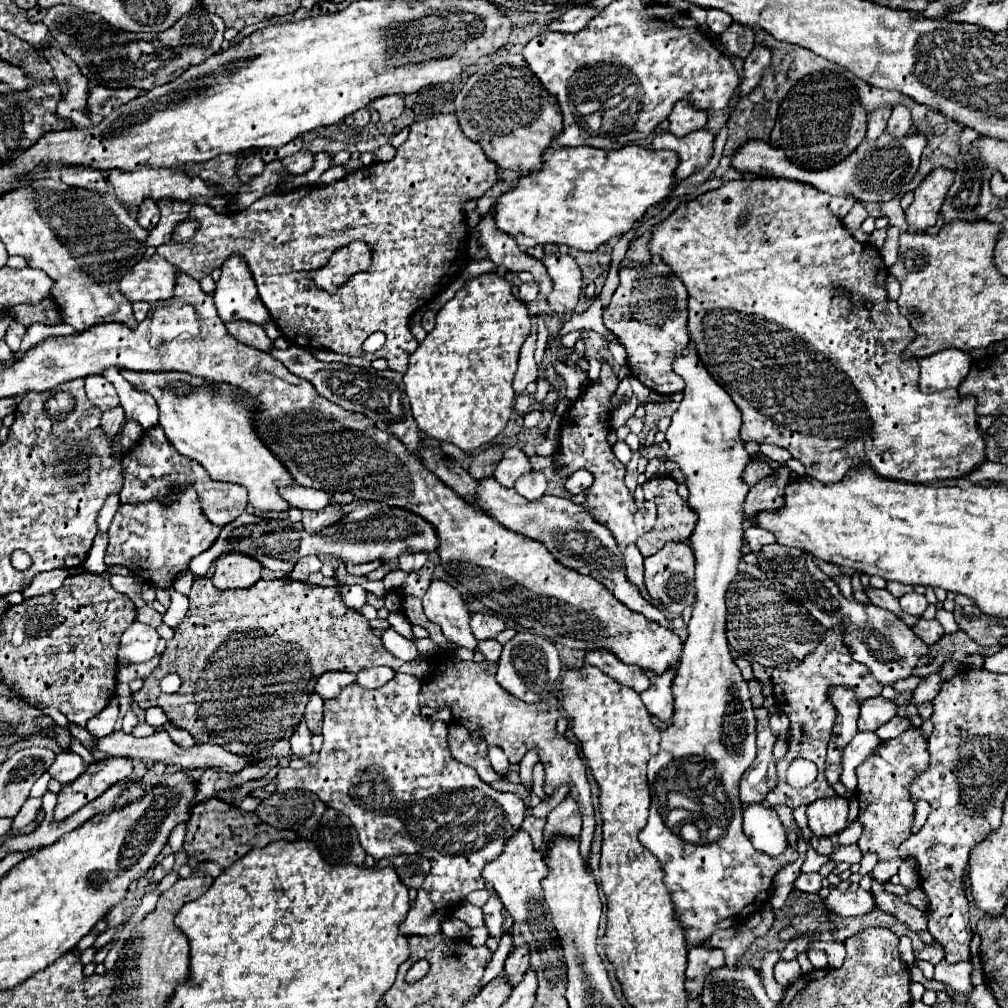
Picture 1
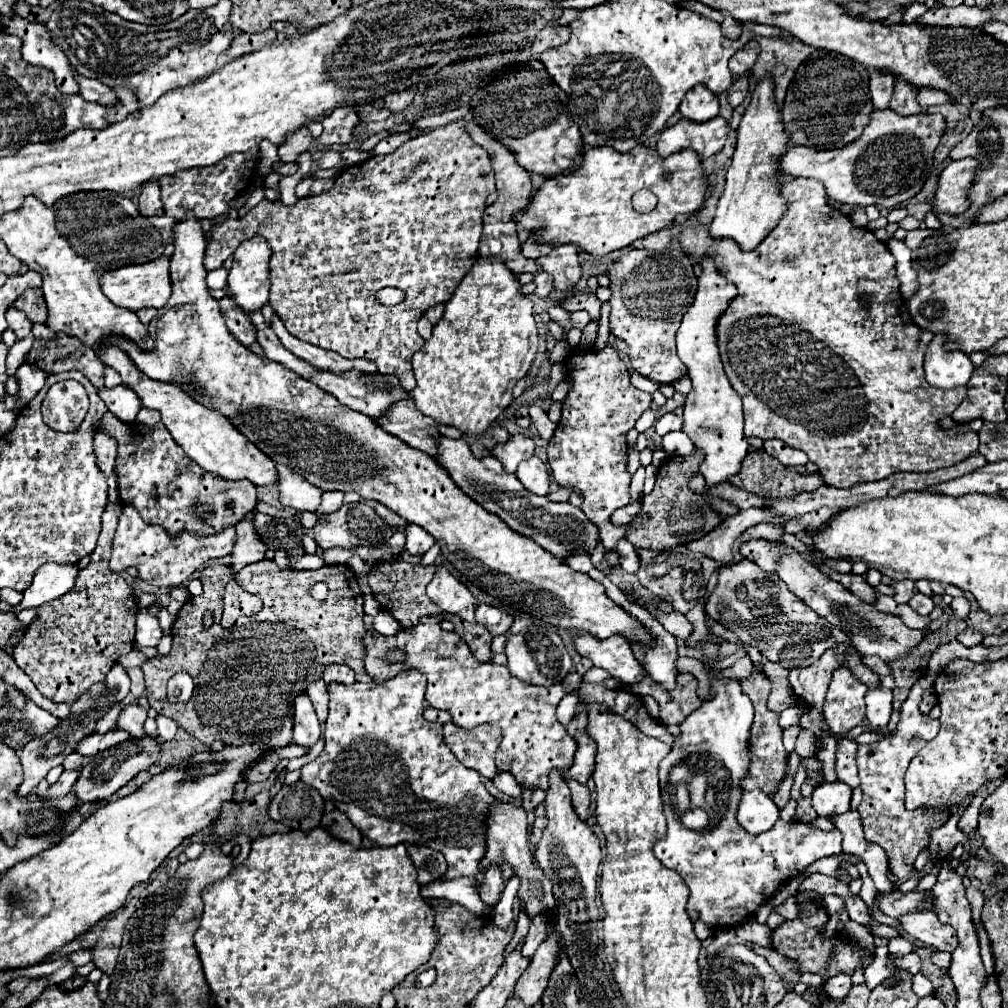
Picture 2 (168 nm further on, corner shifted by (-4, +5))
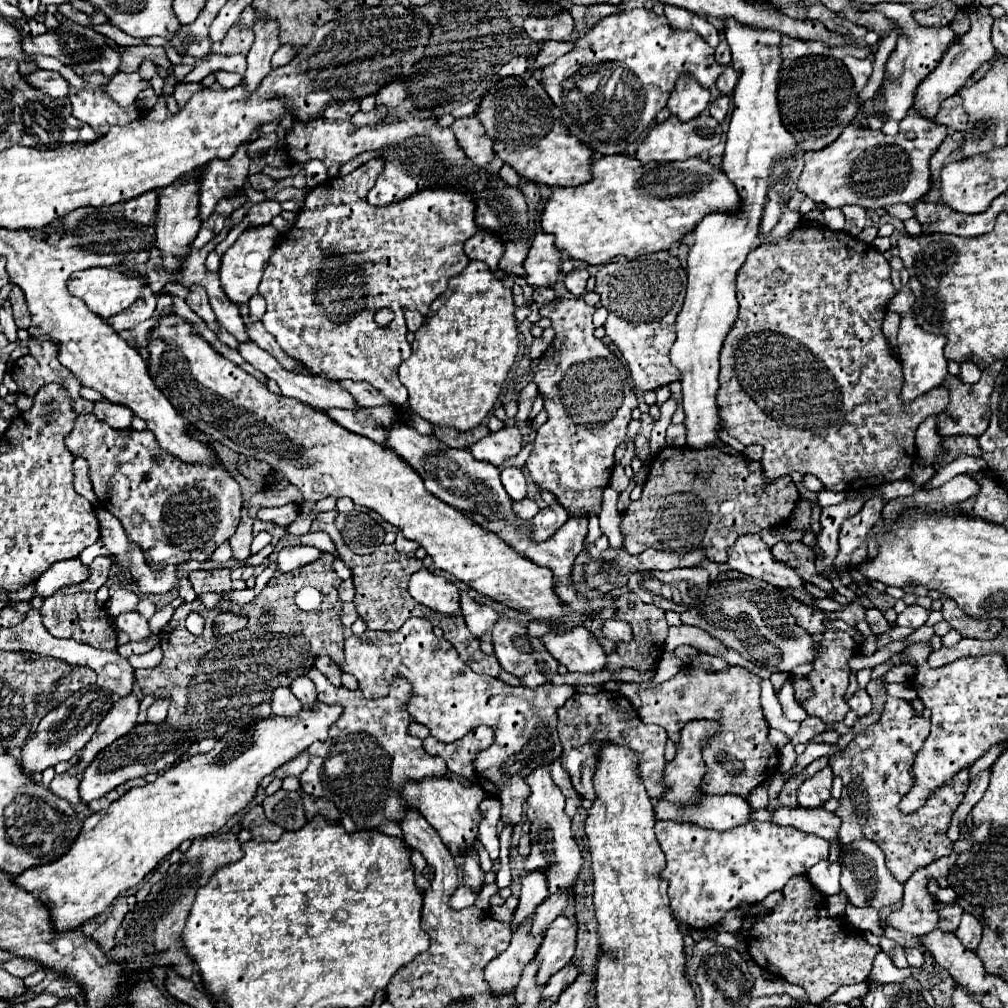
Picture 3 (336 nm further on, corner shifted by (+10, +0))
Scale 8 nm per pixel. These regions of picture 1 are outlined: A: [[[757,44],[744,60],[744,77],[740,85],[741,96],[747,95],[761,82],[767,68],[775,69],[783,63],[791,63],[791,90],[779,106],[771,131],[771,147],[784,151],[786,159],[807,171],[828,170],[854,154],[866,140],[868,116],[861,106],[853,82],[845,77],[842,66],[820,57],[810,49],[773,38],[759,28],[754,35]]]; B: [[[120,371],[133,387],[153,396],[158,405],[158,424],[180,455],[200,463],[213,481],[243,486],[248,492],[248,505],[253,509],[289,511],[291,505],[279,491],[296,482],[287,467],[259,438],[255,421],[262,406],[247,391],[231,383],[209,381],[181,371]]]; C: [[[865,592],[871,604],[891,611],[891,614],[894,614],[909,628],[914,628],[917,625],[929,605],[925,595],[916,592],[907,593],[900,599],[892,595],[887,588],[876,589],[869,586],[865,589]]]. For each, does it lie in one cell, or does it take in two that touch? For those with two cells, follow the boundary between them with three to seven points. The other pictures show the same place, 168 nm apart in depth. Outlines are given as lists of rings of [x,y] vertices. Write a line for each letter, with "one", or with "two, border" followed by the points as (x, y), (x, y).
A: two, border (757, 43), (760, 42), (770, 49), (772, 54), (770, 66)
B: one
C: two, border (899, 599), (899, 605), (908, 614), (920, 616)

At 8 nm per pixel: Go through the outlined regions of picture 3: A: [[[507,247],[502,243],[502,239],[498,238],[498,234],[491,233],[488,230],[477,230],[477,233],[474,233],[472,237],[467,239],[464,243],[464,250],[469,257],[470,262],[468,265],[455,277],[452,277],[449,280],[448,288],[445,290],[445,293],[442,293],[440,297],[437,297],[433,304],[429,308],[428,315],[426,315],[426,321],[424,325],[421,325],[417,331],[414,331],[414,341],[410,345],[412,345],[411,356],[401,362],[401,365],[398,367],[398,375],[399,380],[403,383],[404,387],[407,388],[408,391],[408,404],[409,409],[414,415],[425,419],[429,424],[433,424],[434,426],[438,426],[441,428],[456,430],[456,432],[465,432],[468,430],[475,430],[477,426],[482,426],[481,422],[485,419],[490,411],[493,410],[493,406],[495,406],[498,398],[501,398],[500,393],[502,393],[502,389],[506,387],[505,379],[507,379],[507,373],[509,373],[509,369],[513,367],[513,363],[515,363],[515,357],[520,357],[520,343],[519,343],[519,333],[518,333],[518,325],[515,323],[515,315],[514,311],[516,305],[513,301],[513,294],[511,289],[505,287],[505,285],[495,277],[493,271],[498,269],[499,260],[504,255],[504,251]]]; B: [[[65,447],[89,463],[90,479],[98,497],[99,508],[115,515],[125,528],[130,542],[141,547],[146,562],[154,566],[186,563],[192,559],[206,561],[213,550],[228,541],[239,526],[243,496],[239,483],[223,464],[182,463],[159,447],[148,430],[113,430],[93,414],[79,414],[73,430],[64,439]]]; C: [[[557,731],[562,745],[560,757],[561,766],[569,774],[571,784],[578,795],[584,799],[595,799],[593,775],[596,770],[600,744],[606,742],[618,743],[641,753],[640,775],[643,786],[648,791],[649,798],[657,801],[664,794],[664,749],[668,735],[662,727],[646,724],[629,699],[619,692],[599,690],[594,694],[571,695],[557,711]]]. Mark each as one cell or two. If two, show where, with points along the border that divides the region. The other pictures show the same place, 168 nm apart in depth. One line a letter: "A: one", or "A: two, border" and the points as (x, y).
A: two, border (470, 260), (483, 261), (492, 272)
B: one
C: one

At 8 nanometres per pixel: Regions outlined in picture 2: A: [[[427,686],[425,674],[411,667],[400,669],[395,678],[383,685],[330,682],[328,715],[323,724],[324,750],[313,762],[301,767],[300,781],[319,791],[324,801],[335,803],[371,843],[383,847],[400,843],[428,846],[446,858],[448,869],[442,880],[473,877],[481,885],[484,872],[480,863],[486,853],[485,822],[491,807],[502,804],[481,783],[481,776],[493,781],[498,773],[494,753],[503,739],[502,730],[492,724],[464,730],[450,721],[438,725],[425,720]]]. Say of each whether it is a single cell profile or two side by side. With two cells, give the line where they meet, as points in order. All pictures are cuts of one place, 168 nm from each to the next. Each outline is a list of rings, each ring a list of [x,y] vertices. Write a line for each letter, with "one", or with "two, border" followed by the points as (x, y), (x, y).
A: two, border (443, 725), (441, 733), (444, 743), (461, 763), (474, 769), (480, 776)

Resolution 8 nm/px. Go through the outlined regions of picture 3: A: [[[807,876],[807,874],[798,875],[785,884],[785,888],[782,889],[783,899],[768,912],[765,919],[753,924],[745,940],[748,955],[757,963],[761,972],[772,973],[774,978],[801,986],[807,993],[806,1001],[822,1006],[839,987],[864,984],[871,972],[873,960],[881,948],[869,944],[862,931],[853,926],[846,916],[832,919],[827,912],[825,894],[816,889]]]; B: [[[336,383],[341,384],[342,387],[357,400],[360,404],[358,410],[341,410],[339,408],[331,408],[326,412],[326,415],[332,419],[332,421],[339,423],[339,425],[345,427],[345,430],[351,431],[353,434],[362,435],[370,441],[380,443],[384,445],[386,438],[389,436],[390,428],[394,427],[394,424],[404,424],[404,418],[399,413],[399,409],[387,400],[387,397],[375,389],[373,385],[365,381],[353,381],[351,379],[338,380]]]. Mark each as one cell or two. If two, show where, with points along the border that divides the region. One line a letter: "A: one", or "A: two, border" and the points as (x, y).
A: one
B: two, border (392, 405), (376, 406), (360, 407)

